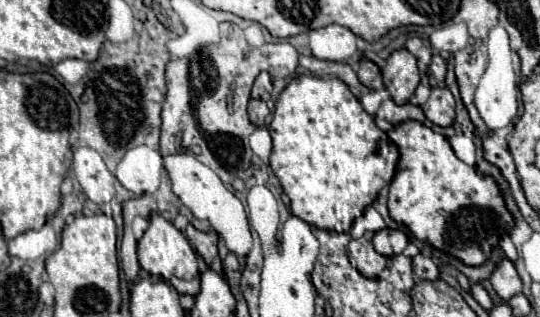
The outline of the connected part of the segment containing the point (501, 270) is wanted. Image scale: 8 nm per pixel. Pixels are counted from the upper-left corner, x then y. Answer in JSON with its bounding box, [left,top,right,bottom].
[491,259,521,301]

